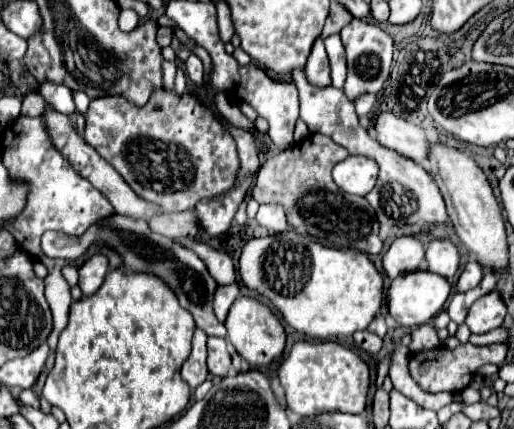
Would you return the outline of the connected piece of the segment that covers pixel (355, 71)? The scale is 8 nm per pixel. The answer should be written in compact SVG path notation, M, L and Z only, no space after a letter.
M353 18L343 30L341 30L341 38L343 38L343 46L347 52L347 80L345 80L345 94L349 100L355 100L359 94L363 92L371 92L377 94L383 88L383 82L389 76L391 70L391 60L393 60L393 38L383 32L377 24L361 20L361 18Z

